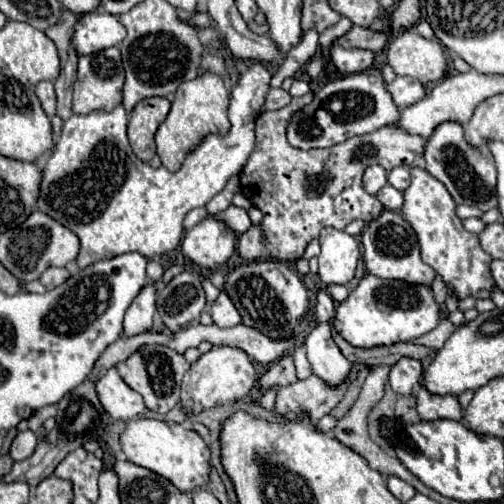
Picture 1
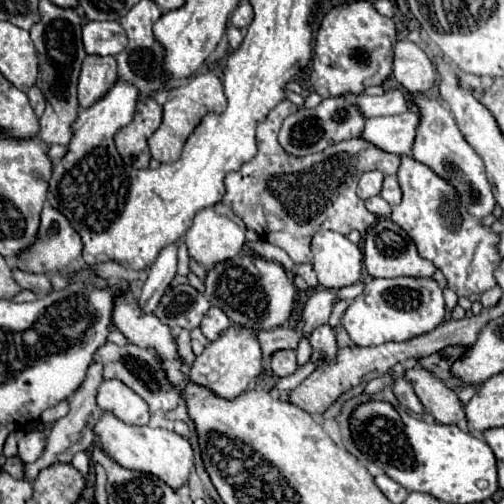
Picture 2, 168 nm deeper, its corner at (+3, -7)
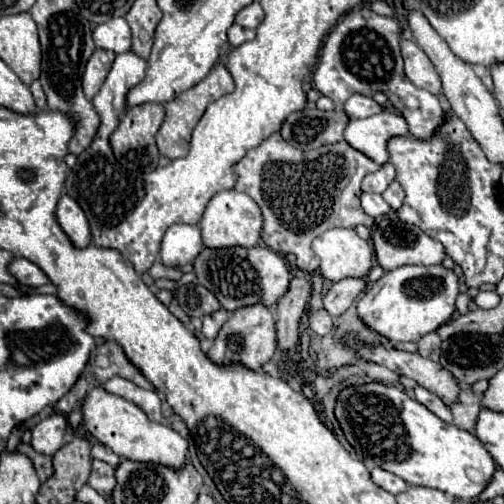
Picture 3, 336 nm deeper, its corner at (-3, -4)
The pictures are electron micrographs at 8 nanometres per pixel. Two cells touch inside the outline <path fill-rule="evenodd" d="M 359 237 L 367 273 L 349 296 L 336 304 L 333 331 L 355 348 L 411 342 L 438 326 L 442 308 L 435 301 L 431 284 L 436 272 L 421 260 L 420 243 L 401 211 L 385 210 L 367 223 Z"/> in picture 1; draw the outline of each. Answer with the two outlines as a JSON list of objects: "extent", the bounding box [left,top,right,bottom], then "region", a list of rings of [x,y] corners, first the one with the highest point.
[{"extent":[359,210,436,287],"region":[[[385,210],[367,223],[359,237],[362,259],[367,273],[387,281],[403,280],[409,284],[431,287],[436,272],[421,260],[420,243],[401,211]]]},{"extent":[331,273,442,349],"region":[[[366,273],[349,296],[336,304],[331,321],[333,331],[340,334],[355,348],[370,349],[375,346],[411,342],[438,326],[442,308],[435,301],[431,287],[409,284],[403,280],[380,279]]]}]

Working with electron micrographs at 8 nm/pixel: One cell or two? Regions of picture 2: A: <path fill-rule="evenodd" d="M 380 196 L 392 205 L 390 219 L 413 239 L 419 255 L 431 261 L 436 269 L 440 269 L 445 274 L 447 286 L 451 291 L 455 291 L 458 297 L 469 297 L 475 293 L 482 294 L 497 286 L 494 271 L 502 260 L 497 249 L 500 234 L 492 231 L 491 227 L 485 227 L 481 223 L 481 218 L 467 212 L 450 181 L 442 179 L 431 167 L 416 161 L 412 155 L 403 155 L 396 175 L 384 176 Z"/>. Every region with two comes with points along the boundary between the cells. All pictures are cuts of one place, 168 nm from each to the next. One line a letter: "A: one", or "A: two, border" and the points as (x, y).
A: two, border (396, 175), (401, 189), (401, 200), (392, 206)

